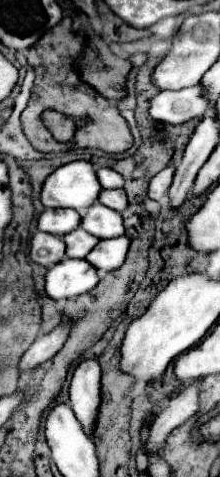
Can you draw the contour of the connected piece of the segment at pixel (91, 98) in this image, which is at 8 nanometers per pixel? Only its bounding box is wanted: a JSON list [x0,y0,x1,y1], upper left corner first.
[21,16,133,154]

